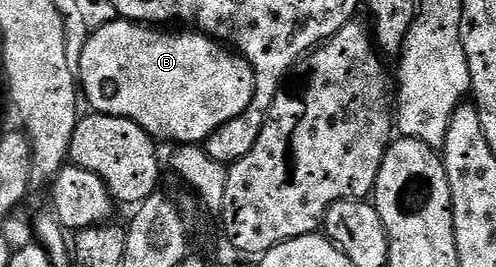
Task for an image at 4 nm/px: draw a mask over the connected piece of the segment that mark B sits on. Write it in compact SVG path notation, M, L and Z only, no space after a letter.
M129 21L103 23L101 27L93 32L92 37L84 45L80 71L77 78L80 80L80 91L84 96L85 102L87 99L94 106L91 108L97 114L115 115L121 119L130 119L136 125L144 128L155 141L167 139L170 145L205 144L206 138L216 129L220 129L220 125L224 125L228 121L240 117L244 113L244 109L248 109L248 105L254 96L254 70L250 68L249 61L235 53L229 46L223 45L217 39L211 39L210 36L203 35L193 29L159 29L154 25L143 25Z

